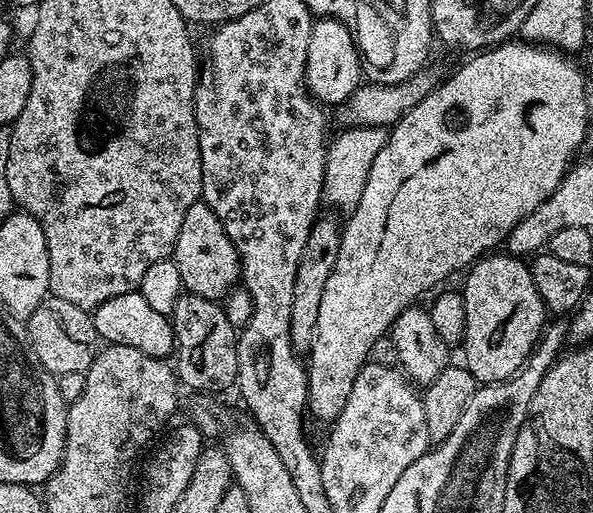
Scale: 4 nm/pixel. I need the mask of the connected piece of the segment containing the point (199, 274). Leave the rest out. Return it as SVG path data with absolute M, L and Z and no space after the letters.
M204 203L187 210L183 227L179 227L179 239L175 243L171 260L179 267L182 286L188 292L220 302L241 281L241 260L231 239L225 234L223 223Z

